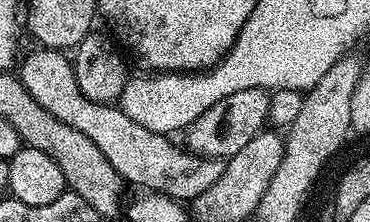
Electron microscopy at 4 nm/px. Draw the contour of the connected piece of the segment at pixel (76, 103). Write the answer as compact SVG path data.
M37 47L34 50L34 53L29 53L26 57L24 54L19 61L19 76L23 87L27 87L31 99L35 99L35 103L39 103L39 107L47 107L47 111L51 111L51 115L55 115L55 119L67 123L67 127L75 127L75 131L83 131L83 135L87 135L87 139L91 139L91 143L95 143L95 147L99 147L99 151L103 151L103 159L107 159L107 163L111 163L111 167L115 167L122 182L129 184L130 181L133 185L142 185L140 187L142 190L162 193L164 197L170 197L182 203L192 203L196 197L203 195L203 191L207 191L207 187L211 187L211 183L217 181L219 176L218 158L203 157L192 151L186 151L184 148L181 150L173 142L176 140L170 139L164 133L147 131L147 127L143 127L143 123L135 123L135 119L128 118L127 114L116 104L87 99L79 91L72 60L62 50L44 47Z

